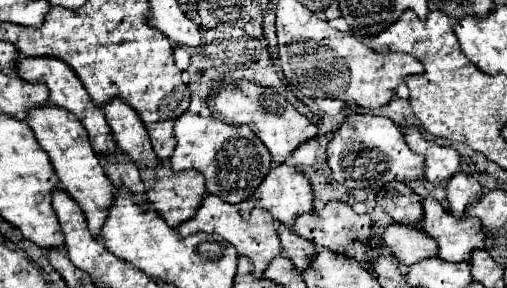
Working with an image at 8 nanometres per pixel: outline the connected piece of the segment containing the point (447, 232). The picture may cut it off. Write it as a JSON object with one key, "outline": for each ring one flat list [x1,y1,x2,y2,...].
{"outline":[[424,198,424,218,420,230,438,242,438,258,448,262,462,262,470,252,484,248,484,234,480,220,470,216,454,218,438,200]]}

